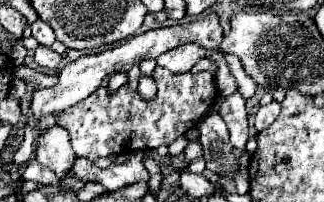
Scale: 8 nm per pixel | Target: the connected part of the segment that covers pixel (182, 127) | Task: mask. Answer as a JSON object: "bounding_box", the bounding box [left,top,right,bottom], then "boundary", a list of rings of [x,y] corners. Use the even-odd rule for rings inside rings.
{"bounding_box":[55,67,219,163],"boundary":[[[155,67],[153,79],[157,83],[157,95],[153,101],[145,101],[137,91],[129,89],[129,85],[119,87],[113,95],[109,95],[107,87],[101,85],[99,91],[87,99],[61,113],[55,113],[57,125],[69,129],[75,153],[95,163],[99,157],[107,155],[121,155],[169,145],[177,137],[185,135],[185,131],[195,129],[197,123],[213,109],[219,95],[219,89],[215,85],[215,71],[175,75],[163,67]]]}

